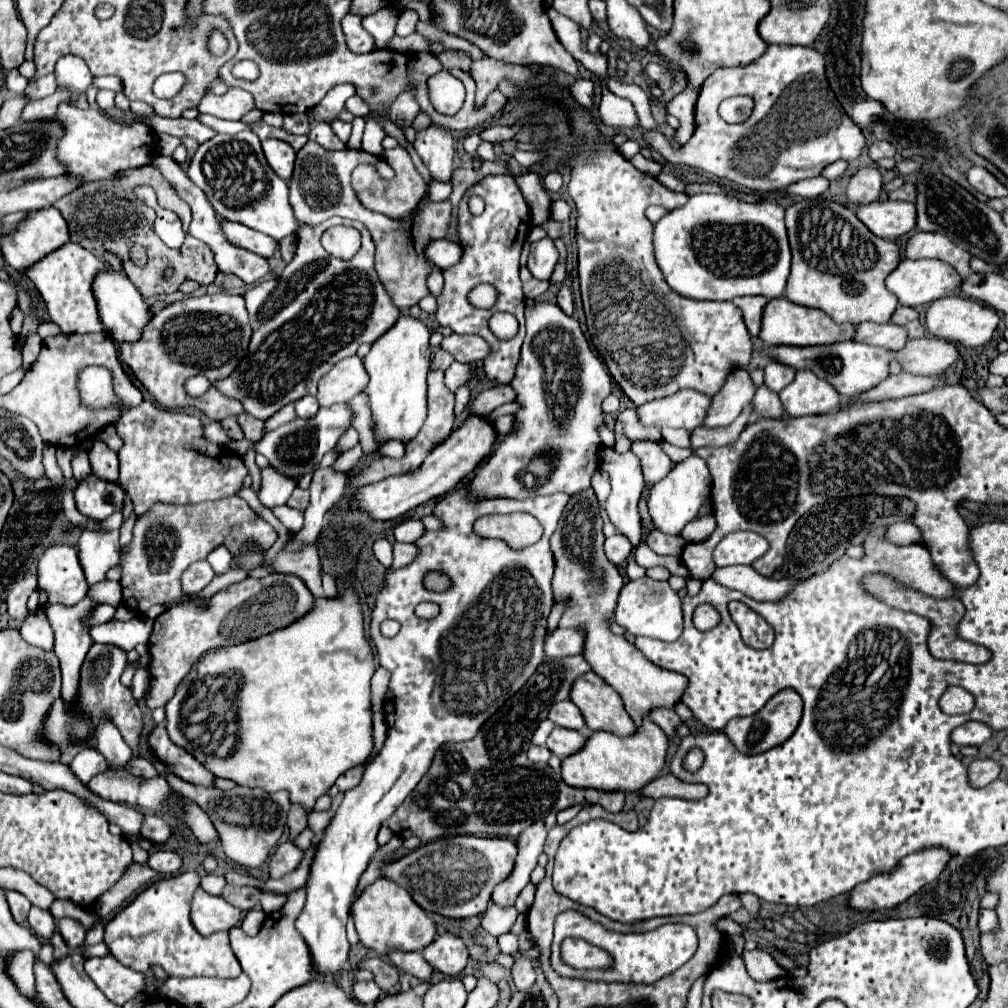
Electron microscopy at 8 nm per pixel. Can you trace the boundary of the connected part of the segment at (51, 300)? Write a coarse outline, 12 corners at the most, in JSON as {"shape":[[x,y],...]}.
{"shape":[[68,242],[24,272],[64,334],[102,332],[104,260]]}

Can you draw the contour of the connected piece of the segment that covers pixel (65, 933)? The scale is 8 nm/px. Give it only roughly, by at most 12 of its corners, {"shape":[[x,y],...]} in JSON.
{"shape":[[74,918],[56,920],[56,928],[76,950],[84,942],[86,928]]}

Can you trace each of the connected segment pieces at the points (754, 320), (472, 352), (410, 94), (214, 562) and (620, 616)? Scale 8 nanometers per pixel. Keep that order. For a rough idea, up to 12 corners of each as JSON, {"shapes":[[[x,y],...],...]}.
{"shapes":[[[742,296],[732,302],[744,312],[748,332],[758,336],[764,296]],[[452,334],[442,348],[456,362],[480,362],[490,346],[480,336]],[[414,84],[390,106],[390,120],[413,124],[420,106],[414,98]],[[218,546],[208,554],[210,562],[216,574],[224,574],[230,570],[230,558],[226,546]],[[640,578],[618,598],[614,620],[634,636],[674,642],[682,598]]]}

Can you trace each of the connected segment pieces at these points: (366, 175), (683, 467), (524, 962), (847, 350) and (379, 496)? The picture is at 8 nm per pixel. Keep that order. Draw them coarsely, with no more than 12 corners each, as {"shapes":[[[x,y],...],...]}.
{"shapes":[[[404,148],[386,150],[396,178],[362,164],[351,182],[372,212],[404,218],[426,182]],[[692,454],[650,492],[652,522],[680,534],[710,494],[706,462]],[[516,958],[512,978],[518,990],[536,982],[536,972],[528,958]],[[860,342],[778,346],[770,356],[808,368],[844,398],[886,380],[894,354]],[[468,416],[408,474],[354,492],[372,520],[448,494],[490,454],[494,422]]]}

